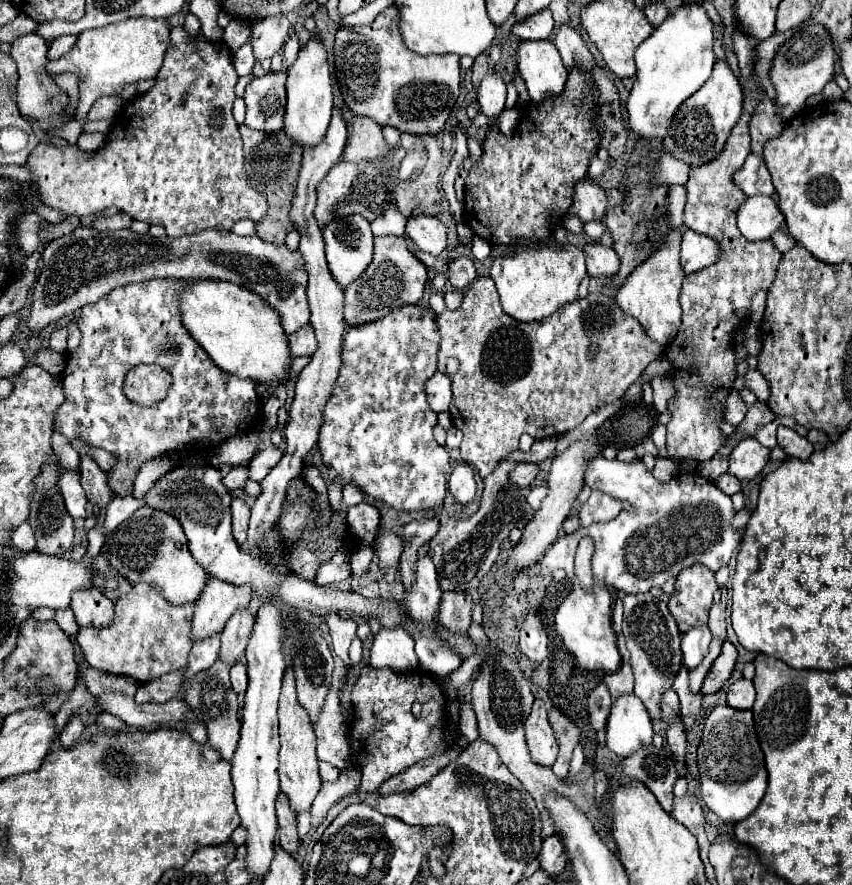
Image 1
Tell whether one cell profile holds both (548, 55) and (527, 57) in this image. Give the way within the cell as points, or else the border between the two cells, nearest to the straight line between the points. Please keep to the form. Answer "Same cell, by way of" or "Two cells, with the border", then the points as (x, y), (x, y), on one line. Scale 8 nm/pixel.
Same cell, by way of (537, 62)

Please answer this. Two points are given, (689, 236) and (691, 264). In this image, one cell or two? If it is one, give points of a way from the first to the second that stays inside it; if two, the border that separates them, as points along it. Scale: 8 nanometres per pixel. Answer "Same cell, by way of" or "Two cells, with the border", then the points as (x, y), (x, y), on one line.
Same cell, by way of (693, 263)

